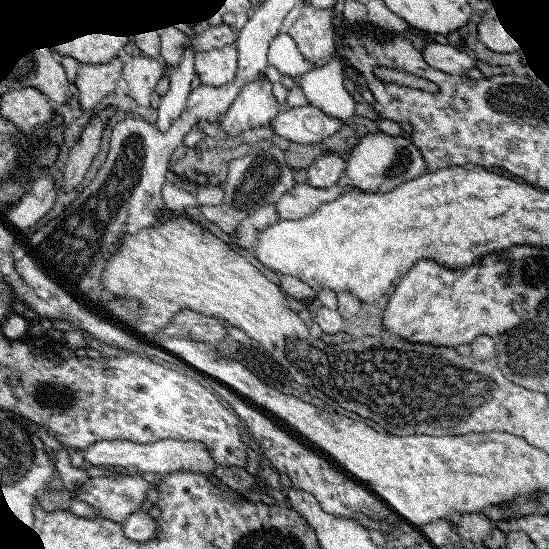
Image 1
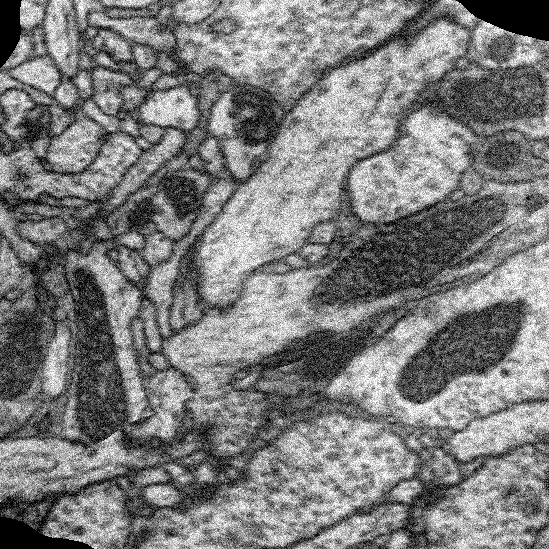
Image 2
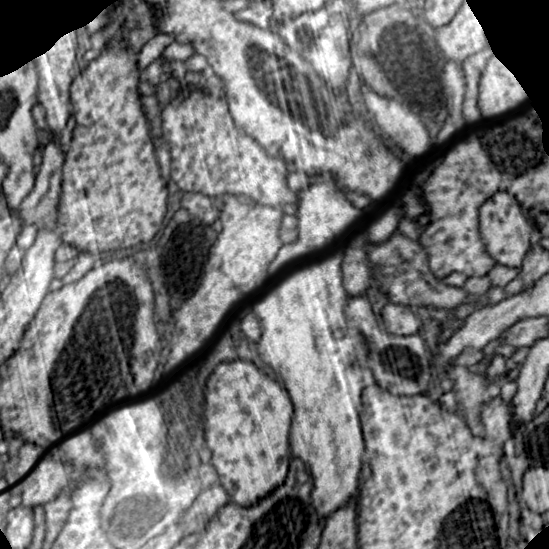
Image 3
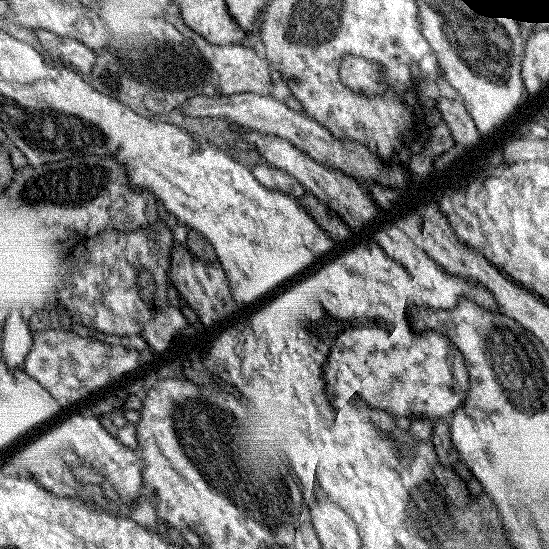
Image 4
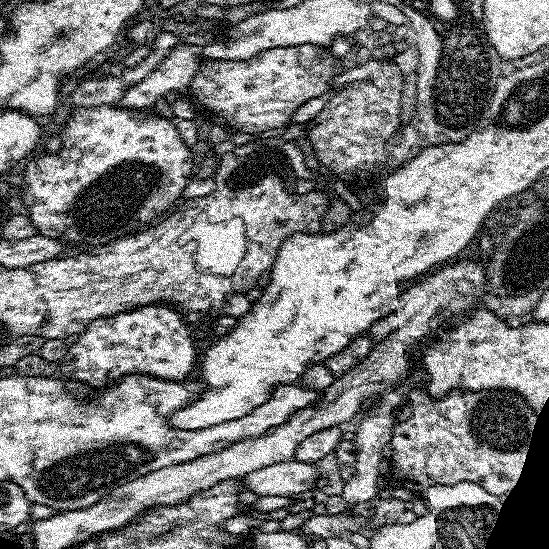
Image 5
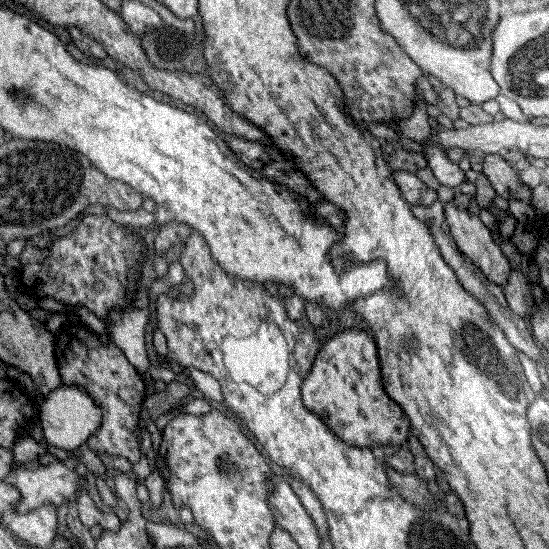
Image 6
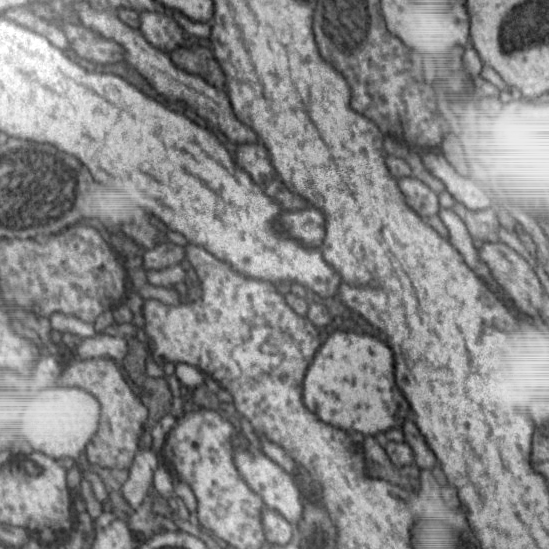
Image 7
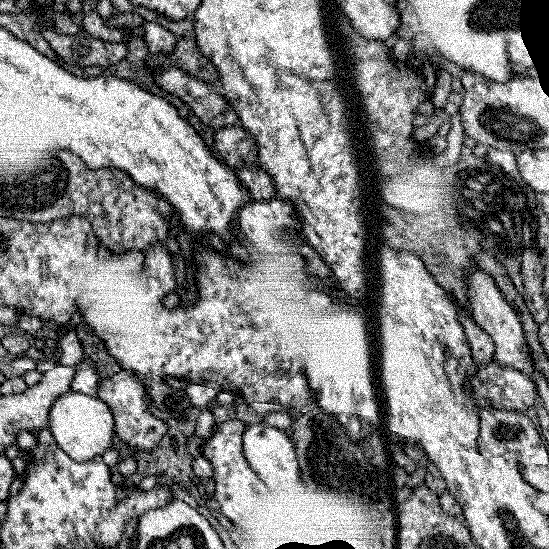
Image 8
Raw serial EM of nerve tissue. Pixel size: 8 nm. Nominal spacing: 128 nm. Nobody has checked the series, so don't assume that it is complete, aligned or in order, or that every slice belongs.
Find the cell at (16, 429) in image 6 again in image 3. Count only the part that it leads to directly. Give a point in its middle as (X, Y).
(9, 121)

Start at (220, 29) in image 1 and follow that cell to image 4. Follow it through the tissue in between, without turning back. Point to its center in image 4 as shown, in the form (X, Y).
(457, 118)

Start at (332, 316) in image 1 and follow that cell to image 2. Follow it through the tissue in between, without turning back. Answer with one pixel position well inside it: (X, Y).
(314, 252)

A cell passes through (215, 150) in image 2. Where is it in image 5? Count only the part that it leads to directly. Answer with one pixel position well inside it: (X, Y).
(312, 447)

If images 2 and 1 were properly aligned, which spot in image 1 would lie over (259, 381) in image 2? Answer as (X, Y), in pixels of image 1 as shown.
(170, 337)

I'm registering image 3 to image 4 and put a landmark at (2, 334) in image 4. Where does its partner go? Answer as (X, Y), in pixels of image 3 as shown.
(103, 76)

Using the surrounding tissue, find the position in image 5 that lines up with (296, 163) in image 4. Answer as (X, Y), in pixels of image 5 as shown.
(395, 360)

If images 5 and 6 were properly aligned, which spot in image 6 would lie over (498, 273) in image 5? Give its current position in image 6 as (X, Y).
(182, 65)

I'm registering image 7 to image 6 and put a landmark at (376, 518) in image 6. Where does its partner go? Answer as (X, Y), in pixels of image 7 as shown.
(372, 505)

